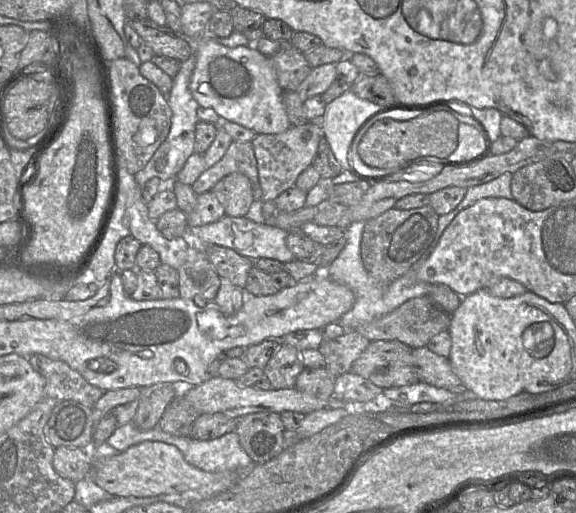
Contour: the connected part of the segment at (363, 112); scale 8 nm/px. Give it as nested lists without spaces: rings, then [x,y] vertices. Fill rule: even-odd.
[[[352,90],[343,93],[326,105],[325,112],[318,122],[322,128],[322,136],[328,141],[336,159],[343,167],[343,170],[351,171],[352,160],[352,170],[365,175],[365,169],[358,155],[358,145],[364,135],[358,133],[372,116],[390,108],[391,107],[382,107],[369,100],[362,99]]]

